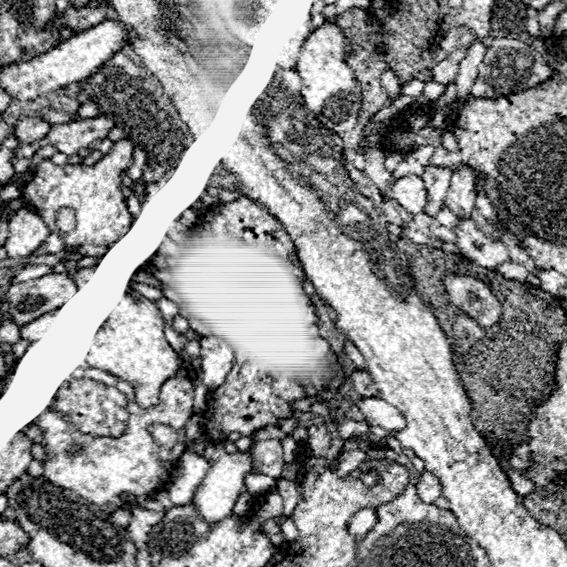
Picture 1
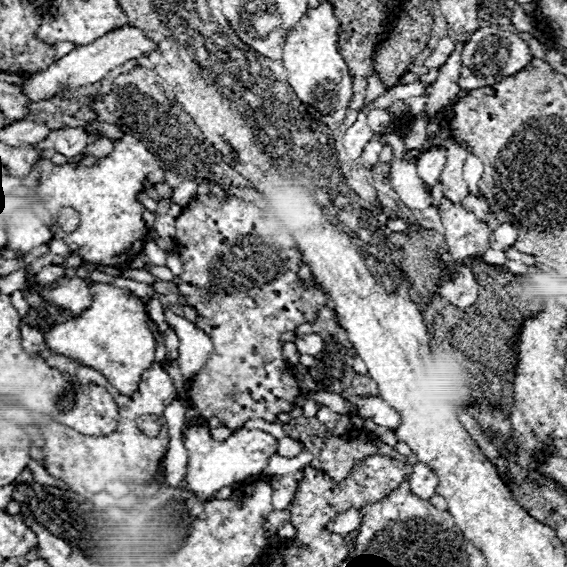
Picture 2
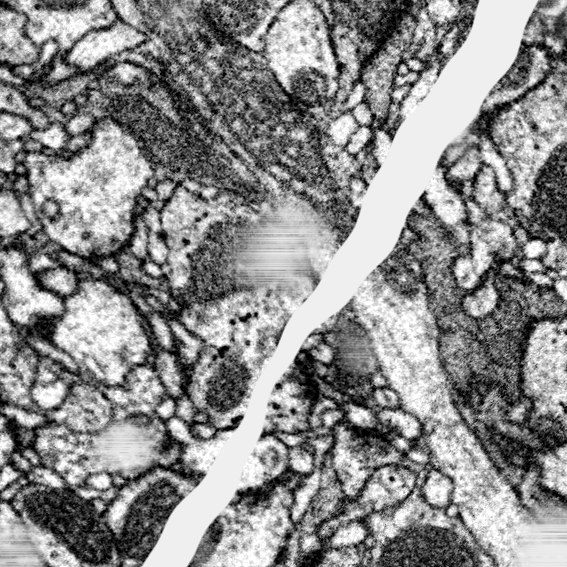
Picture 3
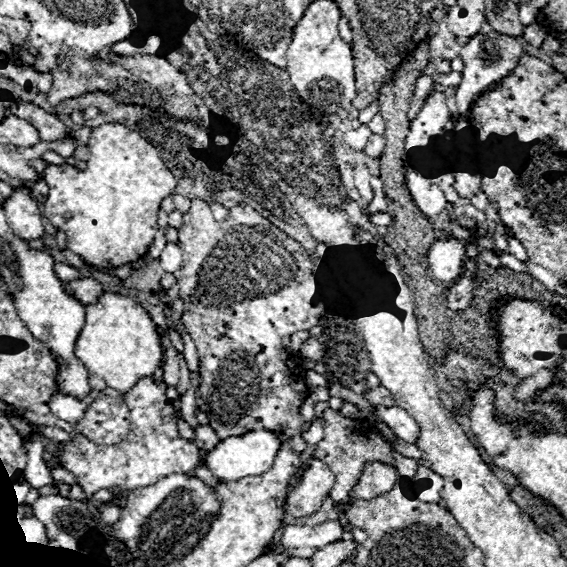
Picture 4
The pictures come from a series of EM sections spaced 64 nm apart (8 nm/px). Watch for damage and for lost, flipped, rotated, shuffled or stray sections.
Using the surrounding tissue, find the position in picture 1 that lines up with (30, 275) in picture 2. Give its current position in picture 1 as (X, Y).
(23, 270)

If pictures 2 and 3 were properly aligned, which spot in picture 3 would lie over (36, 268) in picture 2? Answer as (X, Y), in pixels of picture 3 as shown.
(17, 258)

